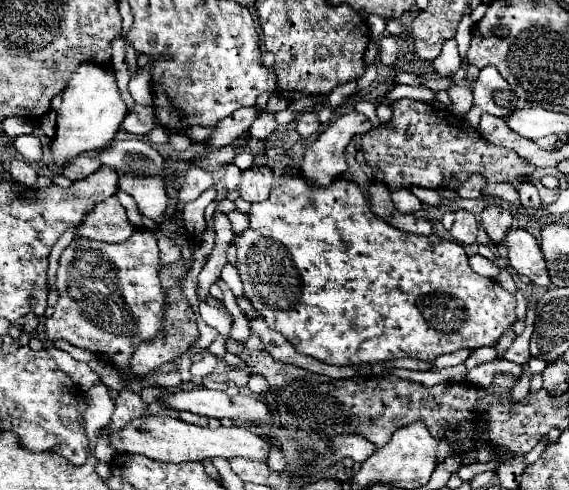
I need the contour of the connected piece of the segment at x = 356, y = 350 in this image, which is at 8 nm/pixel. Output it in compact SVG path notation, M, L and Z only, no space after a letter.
M301 174L289 176L281 186L271 190L271 196L265 202L253 202L249 210L249 228L241 232L235 238L237 246L237 270L243 280L243 290L249 302L257 308L257 312L263 316L263 320L269 324L269 328L275 328L281 332L297 352L305 356L313 356L325 364L333 366L357 366L357 364L371 364L371 362L383 362L383 360L395 360L395 358L417 358L425 362L433 362L441 354L451 354L457 350L475 350L483 346L493 346L501 334L517 320L515 316L515 296L509 294L503 286L499 286L495 280L479 276L469 266L469 256L465 254L463 246L457 242L441 240L437 236L417 236L407 234L399 228L393 228L391 224L383 222L379 216L371 212L371 206L367 202L365 192L357 182L337 178L335 184L327 188L311 186Z

